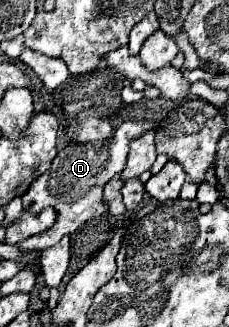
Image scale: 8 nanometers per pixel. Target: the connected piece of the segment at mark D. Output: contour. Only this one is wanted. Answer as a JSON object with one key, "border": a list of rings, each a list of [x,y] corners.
{"border":[[[137,119],[137,121],[123,121],[121,125],[113,127],[113,135],[103,141],[95,143],[71,143],[65,149],[61,149],[47,173],[37,177],[27,193],[23,195],[23,207],[31,213],[39,213],[43,207],[55,207],[59,217],[47,233],[41,237],[31,237],[23,241],[23,245],[17,245],[19,249],[35,249],[43,251],[47,247],[53,247],[55,243],[61,241],[61,237],[73,233],[79,225],[89,221],[91,217],[103,215],[107,209],[107,203],[103,203],[103,185],[117,173],[123,171],[127,153],[129,153],[129,143],[141,135],[145,135],[149,129],[153,129],[151,119]]]}

